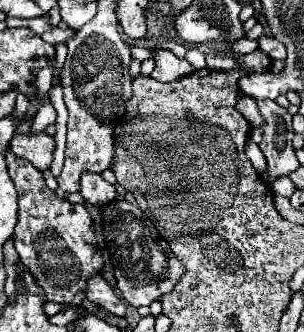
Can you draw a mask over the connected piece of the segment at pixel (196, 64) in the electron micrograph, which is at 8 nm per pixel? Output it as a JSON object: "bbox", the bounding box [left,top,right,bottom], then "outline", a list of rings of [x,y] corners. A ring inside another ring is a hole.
{"bbox":[185,49,206,70],"outline":[[[190,49],[185,59],[195,68],[195,70],[200,70],[206,67],[205,55],[198,49]]]}

